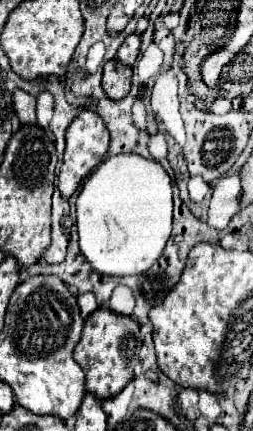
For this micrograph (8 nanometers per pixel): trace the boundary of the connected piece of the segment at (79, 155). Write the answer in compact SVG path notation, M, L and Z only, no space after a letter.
M91 109L81 111L67 127L67 147L63 153L61 171L57 175L57 187L63 197L69 197L81 185L81 181L103 161L103 155L107 153L107 149L109 149L109 133L101 117Z

